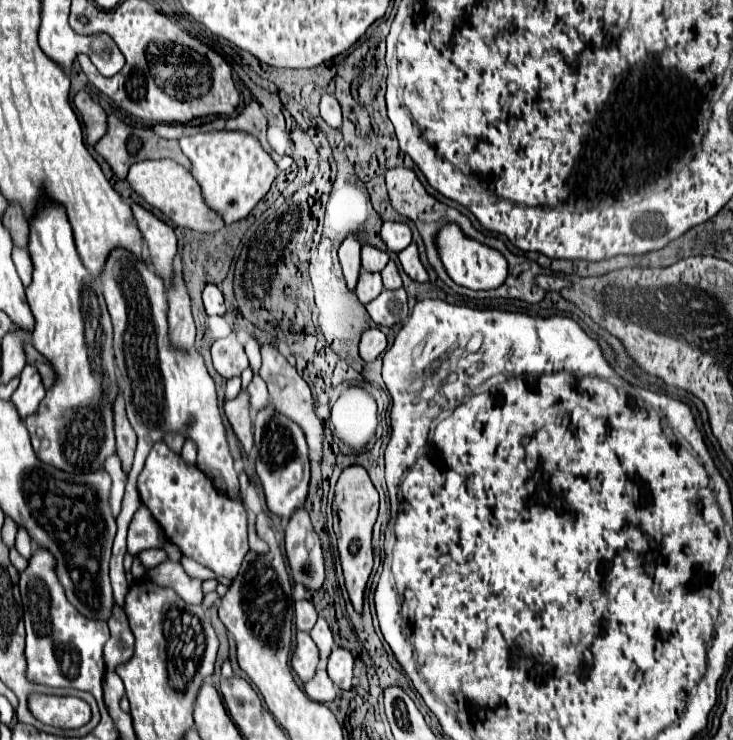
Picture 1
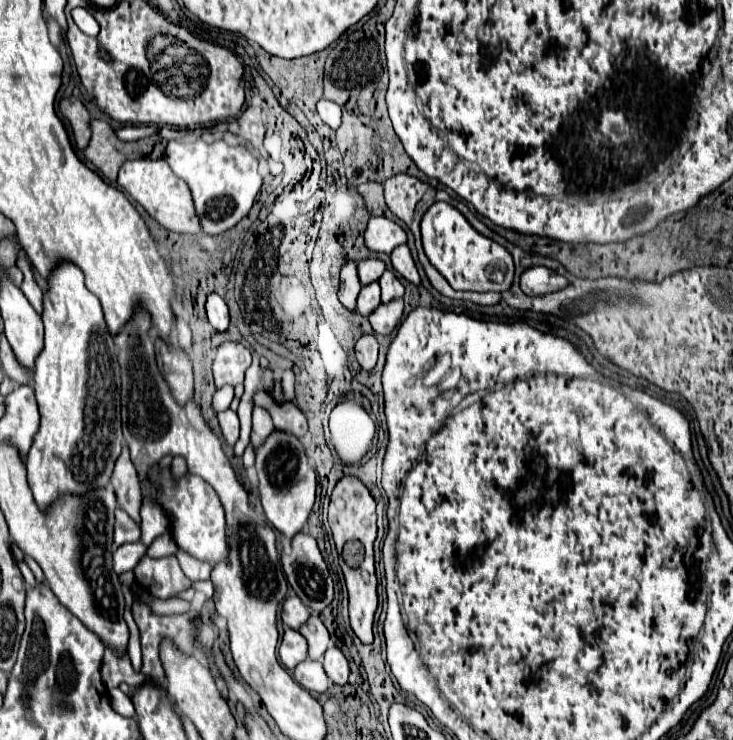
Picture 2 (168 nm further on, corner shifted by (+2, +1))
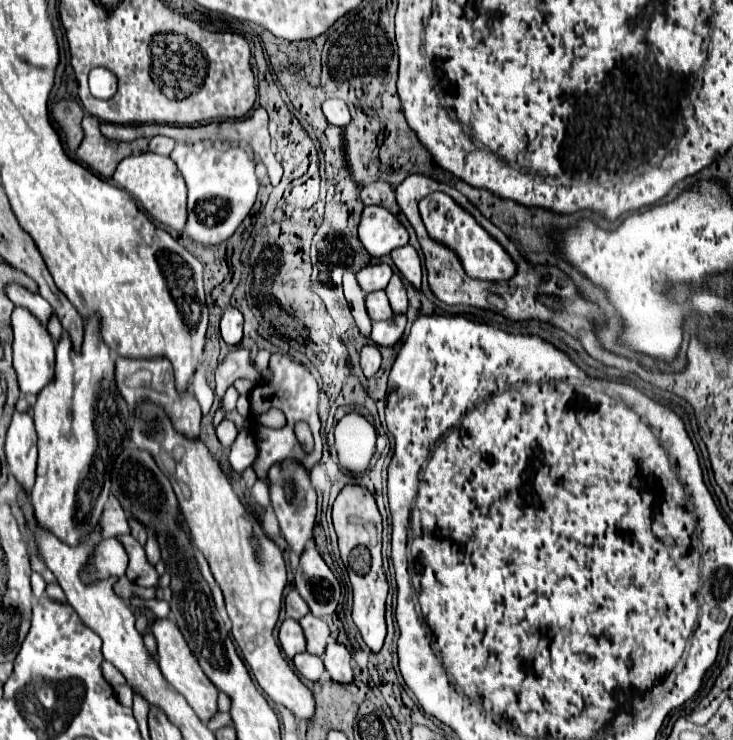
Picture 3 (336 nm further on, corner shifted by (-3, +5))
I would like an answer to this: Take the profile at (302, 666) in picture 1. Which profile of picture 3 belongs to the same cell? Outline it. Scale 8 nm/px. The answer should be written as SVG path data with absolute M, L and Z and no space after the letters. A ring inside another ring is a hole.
M286 618L280 626L278 638L280 638L280 644L282 644L288 658L294 658L296 654L306 650L306 638L304 638L304 632L296 620Z

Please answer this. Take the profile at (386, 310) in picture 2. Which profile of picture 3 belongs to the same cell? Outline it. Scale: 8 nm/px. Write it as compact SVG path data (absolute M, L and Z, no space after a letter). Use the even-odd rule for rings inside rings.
M392 314L392 318L382 322L372 322L372 334L370 338L378 346L394 346L406 328L406 314Z

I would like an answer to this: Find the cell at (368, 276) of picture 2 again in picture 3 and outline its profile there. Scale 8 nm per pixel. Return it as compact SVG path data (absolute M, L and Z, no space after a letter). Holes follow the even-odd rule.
M368 264L356 274L356 278L366 294L386 288L390 276L392 276L392 268L388 264Z

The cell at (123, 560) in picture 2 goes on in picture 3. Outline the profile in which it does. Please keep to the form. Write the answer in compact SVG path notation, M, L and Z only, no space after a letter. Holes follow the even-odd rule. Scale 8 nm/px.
M102 540L96 550L94 550L94 558L92 558L92 566L94 572L84 576L82 580L96 580L96 578L106 578L106 576L124 576L126 566L128 566L128 554L122 546L120 540Z

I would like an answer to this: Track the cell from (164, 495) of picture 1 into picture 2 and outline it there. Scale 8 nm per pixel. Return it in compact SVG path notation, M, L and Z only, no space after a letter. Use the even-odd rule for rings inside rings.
M157 466L149 472L149 478L155 482L161 482L161 492L157 496L157 502L163 504L163 508L171 514L171 526L173 526L173 538L179 548L193 554L199 560L205 562L223 562L227 558L227 540L225 540L225 512L221 508L219 496L201 480L199 476L185 474L179 480L173 480L171 472L165 470L159 474Z

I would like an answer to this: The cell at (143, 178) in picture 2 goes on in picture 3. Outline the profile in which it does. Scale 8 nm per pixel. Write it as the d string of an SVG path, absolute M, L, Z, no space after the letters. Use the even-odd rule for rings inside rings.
M146 152L140 156L124 158L118 164L112 180L116 182L118 188L124 188L126 192L130 192L148 210L148 214L154 220L158 220L168 228L184 230L186 218L188 218L188 210L186 210L188 190L186 190L186 182L182 180L182 174L178 172L176 164L168 156Z

